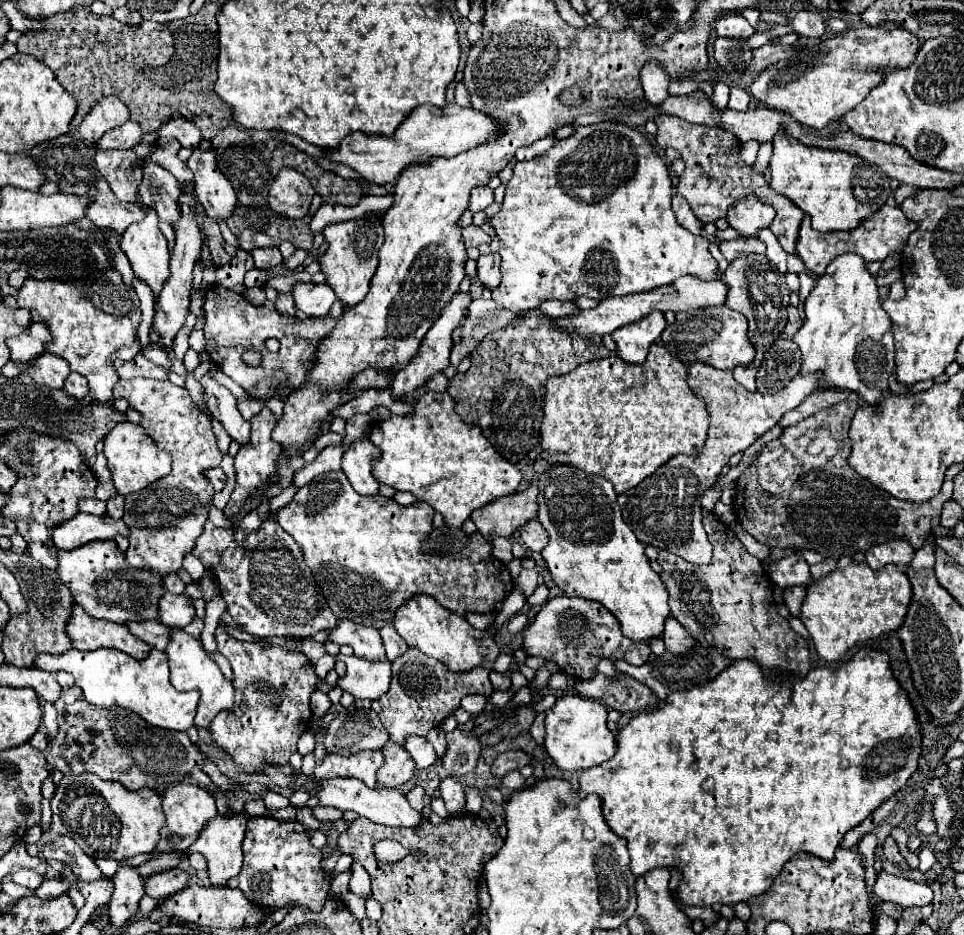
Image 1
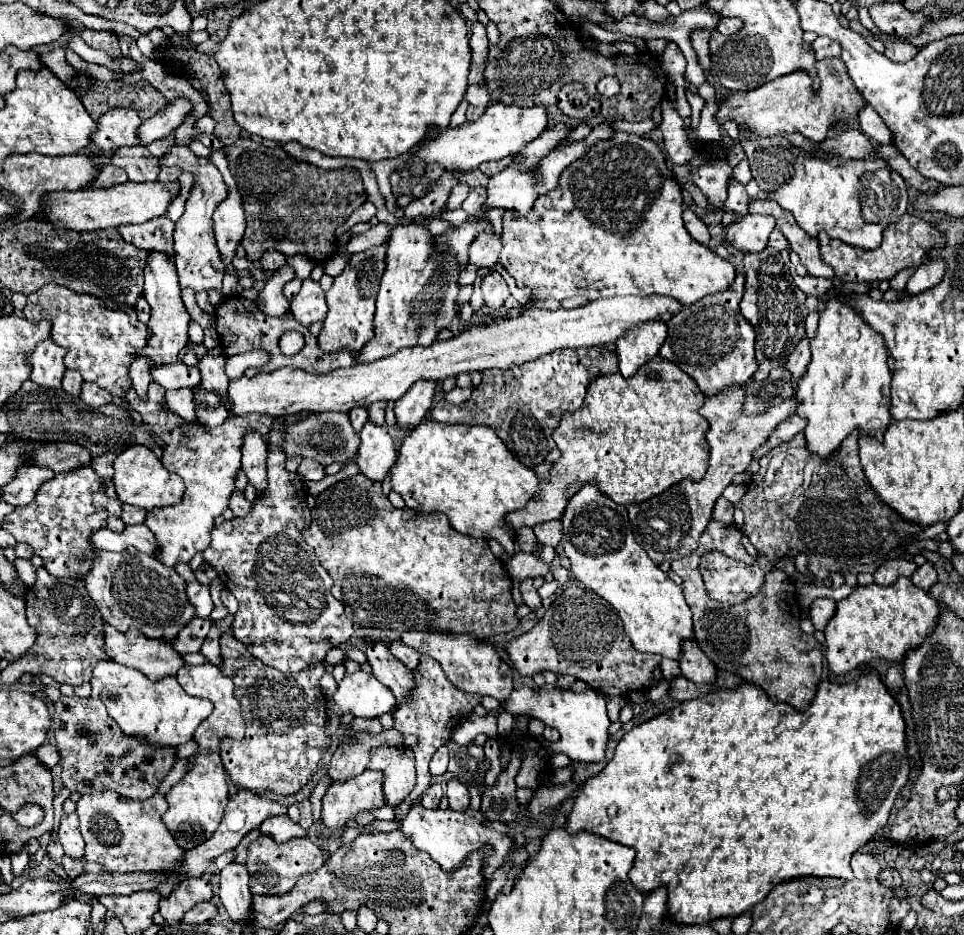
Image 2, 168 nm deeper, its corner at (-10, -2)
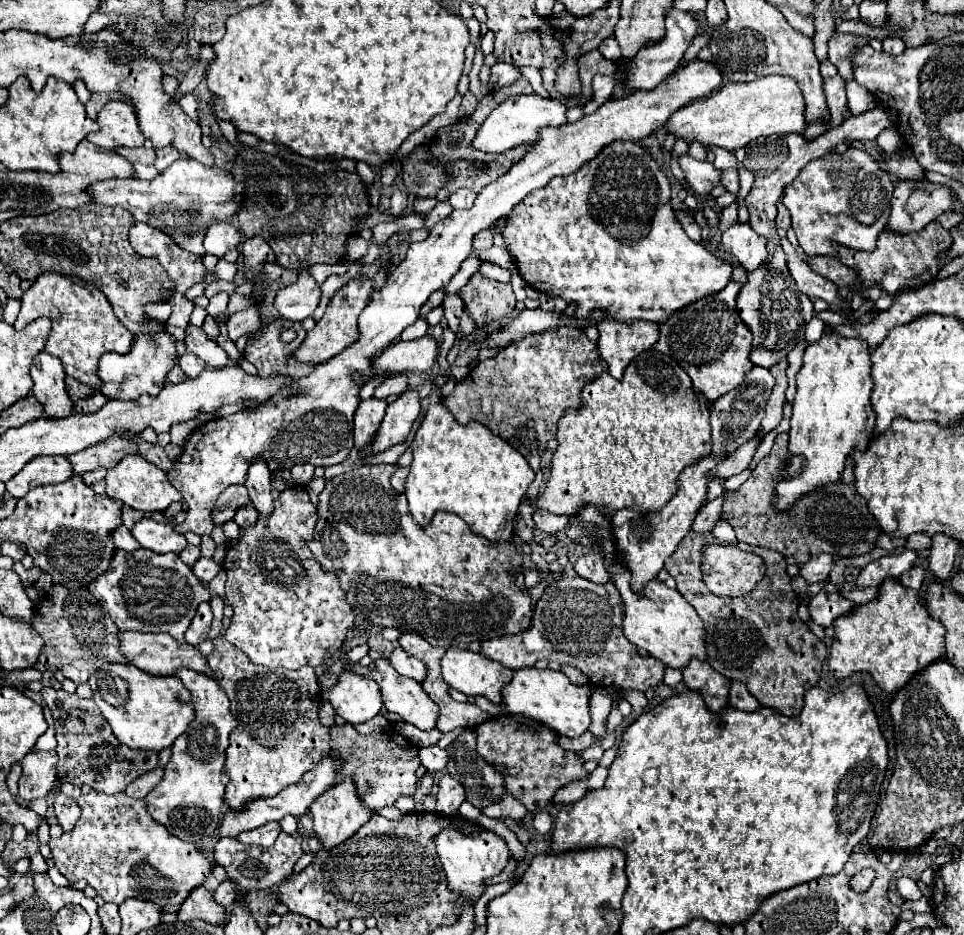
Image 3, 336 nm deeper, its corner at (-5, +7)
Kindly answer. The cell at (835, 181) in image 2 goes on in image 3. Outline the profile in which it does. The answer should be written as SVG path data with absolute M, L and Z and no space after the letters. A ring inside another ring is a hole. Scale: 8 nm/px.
M848 148L844 156L828 154L808 162L784 190L782 202L792 216L792 228L804 254L810 258L836 258L838 252L832 252L834 244L868 252L876 248L876 238L890 216L892 192L894 184L890 184L890 178L878 170L878 162L874 162L870 154L858 148Z

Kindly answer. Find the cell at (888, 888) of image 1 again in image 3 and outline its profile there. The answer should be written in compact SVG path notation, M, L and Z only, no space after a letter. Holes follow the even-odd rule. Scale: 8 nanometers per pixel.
M906 876L896 880L896 892L900 894L902 900L918 900L918 898L922 898L922 892L916 886L916 882L912 878L906 878Z

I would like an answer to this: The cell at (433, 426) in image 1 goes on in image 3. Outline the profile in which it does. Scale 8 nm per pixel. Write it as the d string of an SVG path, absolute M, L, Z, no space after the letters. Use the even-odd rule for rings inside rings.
M432 404L426 412L422 426L418 428L414 440L414 462L410 466L410 474L406 480L406 498L410 504L410 512L420 526L428 526L436 512L452 512L460 516L474 534L488 540L512 540L514 518L518 514L518 506L522 496L528 490L528 484L534 480L534 470L528 466L526 458L514 450L500 436L492 434L486 426L472 422L470 426L460 426L450 410L442 404Z

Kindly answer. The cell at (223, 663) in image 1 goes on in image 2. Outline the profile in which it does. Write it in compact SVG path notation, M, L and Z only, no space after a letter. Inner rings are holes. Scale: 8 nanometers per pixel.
M211 627L205 643L201 645L201 655L205 655L205 659L207 659L209 663L217 665L217 667L223 665L223 657L221 657L221 653L219 653L219 637L221 637L219 629Z

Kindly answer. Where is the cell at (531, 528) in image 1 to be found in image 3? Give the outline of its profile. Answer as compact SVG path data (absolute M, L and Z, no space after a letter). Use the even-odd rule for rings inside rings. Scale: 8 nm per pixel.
M536 510L534 512L534 524L538 530L542 530L546 534L556 534L568 526L568 518L552 514L548 510Z

